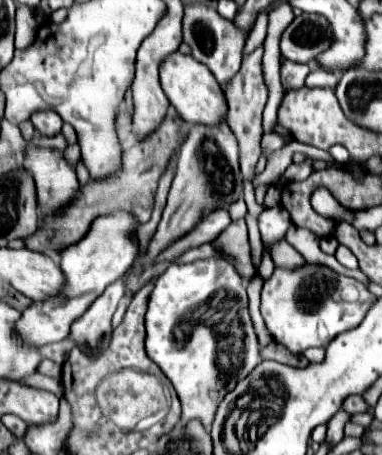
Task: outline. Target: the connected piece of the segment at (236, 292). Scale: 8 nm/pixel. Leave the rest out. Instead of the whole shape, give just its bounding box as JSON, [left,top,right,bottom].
[145,259,261,429]

